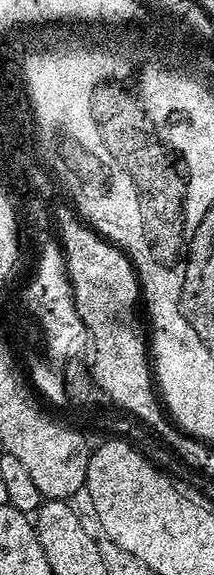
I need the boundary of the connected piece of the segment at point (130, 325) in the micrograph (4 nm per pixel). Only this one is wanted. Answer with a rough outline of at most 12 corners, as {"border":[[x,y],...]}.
{"border":[[66,204],[53,221],[98,383],[195,446],[151,408],[134,263]]}

